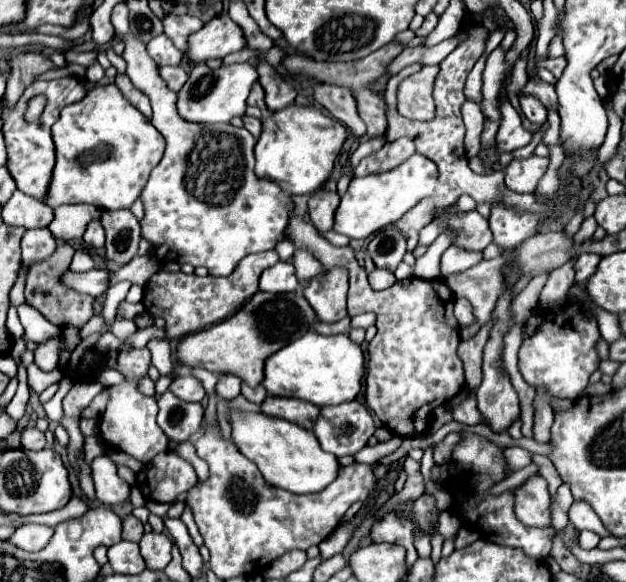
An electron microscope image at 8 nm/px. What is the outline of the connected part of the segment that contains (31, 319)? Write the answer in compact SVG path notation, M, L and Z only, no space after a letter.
M21 304L19 308L17 308L17 312L19 312L19 320L21 320L21 324L23 324L23 328L25 328L25 336L29 338L29 340L33 340L33 342L45 342L47 338L51 338L51 336L59 336L61 334L61 330L59 330L59 326L53 326L53 324L49 324L35 308L31 308L29 304Z

